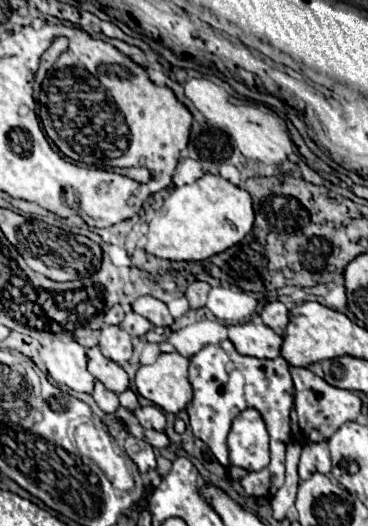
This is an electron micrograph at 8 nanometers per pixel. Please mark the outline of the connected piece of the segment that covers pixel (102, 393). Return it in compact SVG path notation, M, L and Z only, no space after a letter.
M96 382L94 386L94 392L92 392L92 398L96 400L96 404L100 406L100 410L104 410L106 414L112 414L120 408L118 404L118 396L112 394L110 390L104 390L104 386L100 386L100 382Z

